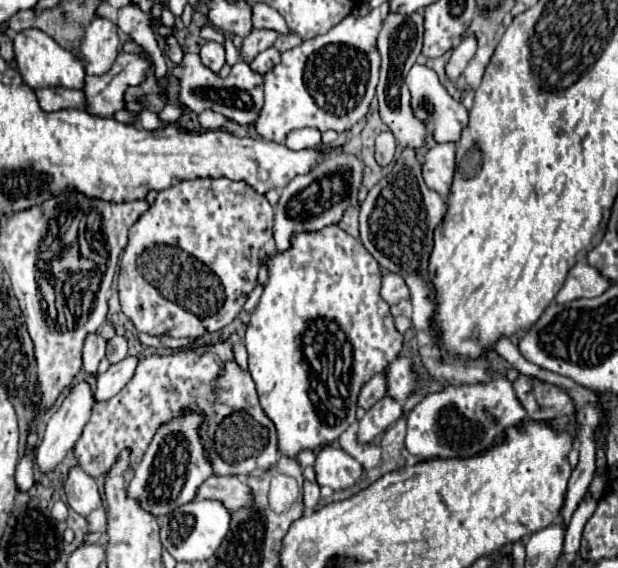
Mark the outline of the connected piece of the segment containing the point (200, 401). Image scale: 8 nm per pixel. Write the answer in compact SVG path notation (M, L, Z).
M227 341L195 351L149 355L139 361L133 379L117 397L95 403L93 415L75 445L77 463L91 477L99 477L109 471L117 453L129 447L131 465L135 465L135 459L145 453L157 427L187 407L207 417L201 427L201 437L215 475L249 475L255 469L269 471L277 465L279 449L275 425L265 417L257 401L253 379L239 369Z

